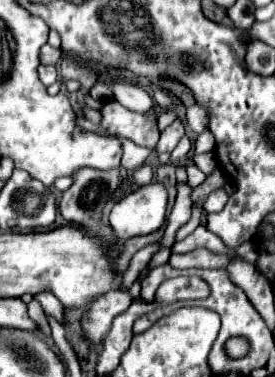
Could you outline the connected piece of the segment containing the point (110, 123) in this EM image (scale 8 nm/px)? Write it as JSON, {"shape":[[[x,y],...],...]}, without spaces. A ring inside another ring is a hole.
{"shape":[[[105,99],[99,113],[101,113],[99,127],[105,129],[109,135],[131,139],[133,143],[147,149],[153,149],[157,145],[159,129],[157,129],[155,111],[133,113],[125,109],[121,103],[113,99]]]}

